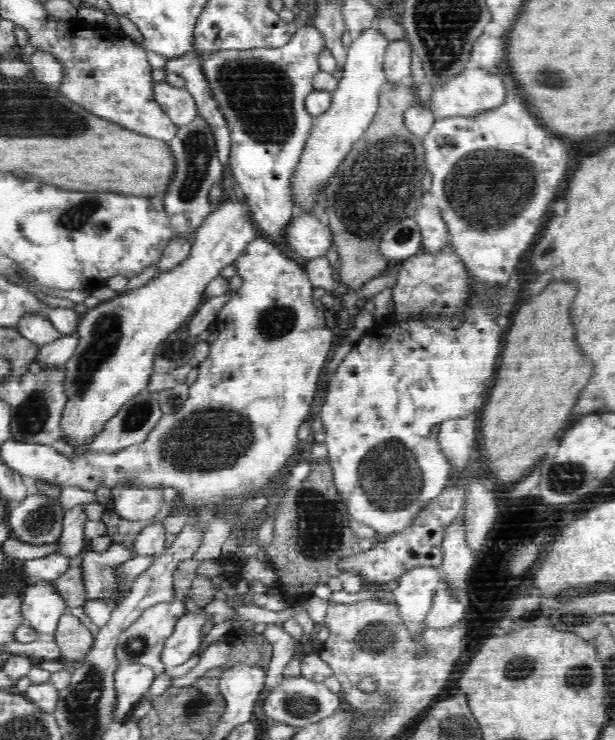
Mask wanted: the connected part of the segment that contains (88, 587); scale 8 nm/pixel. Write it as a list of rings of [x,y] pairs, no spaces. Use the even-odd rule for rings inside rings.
[[[114,543],[104,552],[85,549],[82,564],[82,579],[84,579],[85,591],[89,600],[112,600],[115,598],[120,602],[118,593],[118,579],[116,579],[116,568],[124,562],[136,558],[125,545]]]

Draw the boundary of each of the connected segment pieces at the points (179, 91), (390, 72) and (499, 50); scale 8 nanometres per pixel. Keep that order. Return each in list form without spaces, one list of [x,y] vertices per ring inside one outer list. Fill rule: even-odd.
[[[166,81],[154,84],[154,99],[177,127],[188,124],[199,114],[195,98],[186,87],[174,87]]]
[[[404,39],[389,42],[383,58],[383,70],[389,83],[398,83],[411,76],[411,50],[410,44]]]
[[[488,22],[482,36],[479,36],[474,42],[472,60],[480,64],[480,68],[488,71],[496,64],[500,64],[502,56],[504,56],[504,42],[501,36],[498,36],[498,28],[494,28],[494,24]]]

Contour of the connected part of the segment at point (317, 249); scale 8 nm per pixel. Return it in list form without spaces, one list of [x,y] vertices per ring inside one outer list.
[[[296,216],[286,228],[286,243],[307,261],[326,256],[333,244],[328,223],[315,216]]]

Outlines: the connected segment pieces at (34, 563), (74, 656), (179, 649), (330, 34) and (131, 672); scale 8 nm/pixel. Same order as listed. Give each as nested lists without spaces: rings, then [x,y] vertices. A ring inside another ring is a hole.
[[[53,553],[40,559],[26,561],[23,570],[29,584],[56,581],[68,570],[70,561],[71,558]]]
[[[66,612],[60,616],[55,641],[60,647],[61,659],[67,663],[80,662],[90,652],[94,642],[94,636],[86,628],[80,619]]]
[[[186,611],[178,620],[174,632],[166,639],[161,659],[165,668],[184,664],[200,646],[200,630],[206,624],[206,612]]]
[[[320,1],[316,4],[313,26],[322,32],[324,44],[336,57],[337,72],[342,73],[345,65],[348,47],[342,44],[342,34],[346,30],[340,5],[330,1]]]
[[[140,664],[120,665],[114,674],[114,687],[116,687],[116,710],[114,719],[116,723],[122,719],[134,704],[139,703],[144,694],[147,694],[155,678],[153,668]]]

